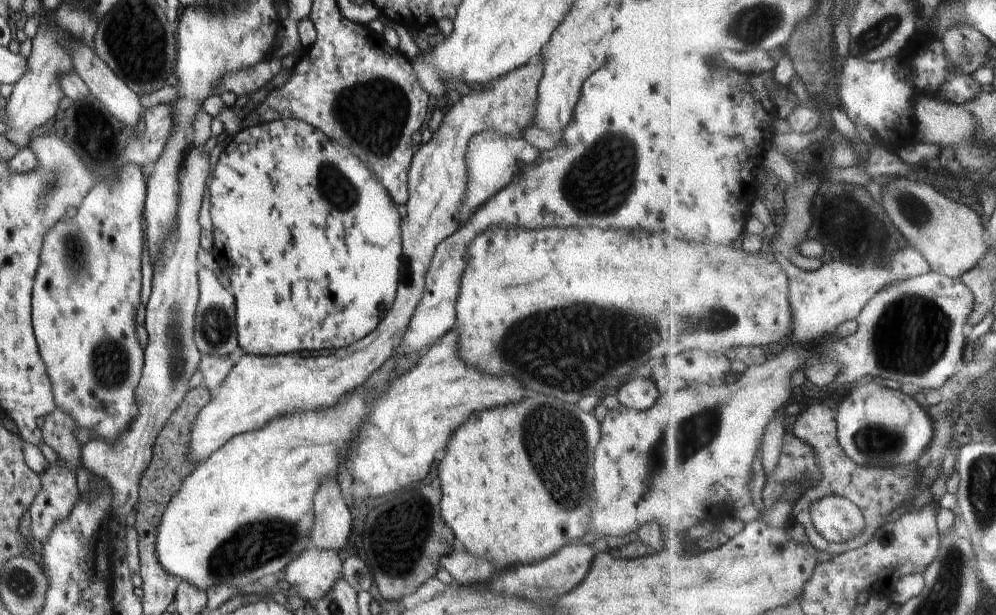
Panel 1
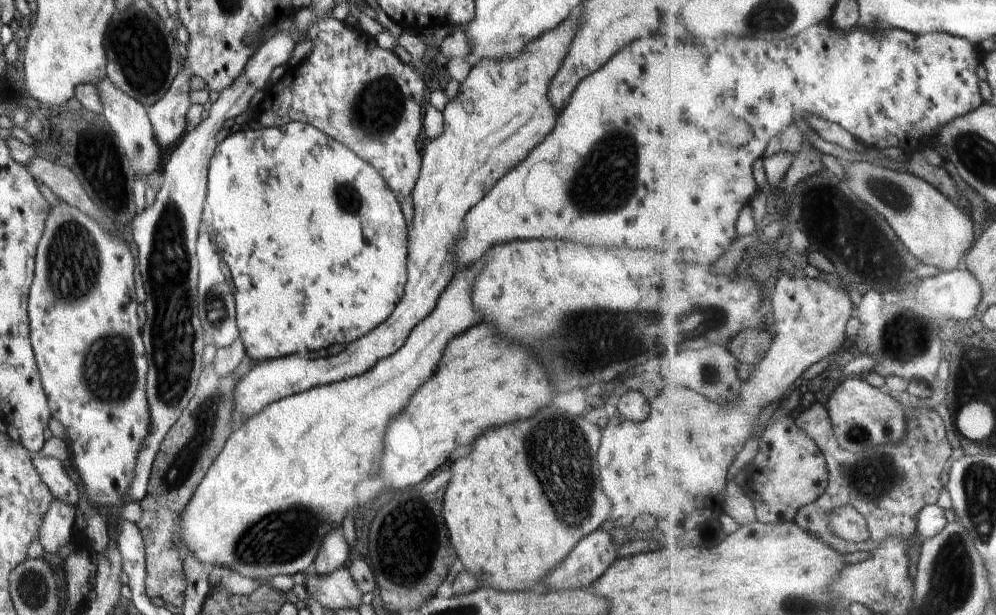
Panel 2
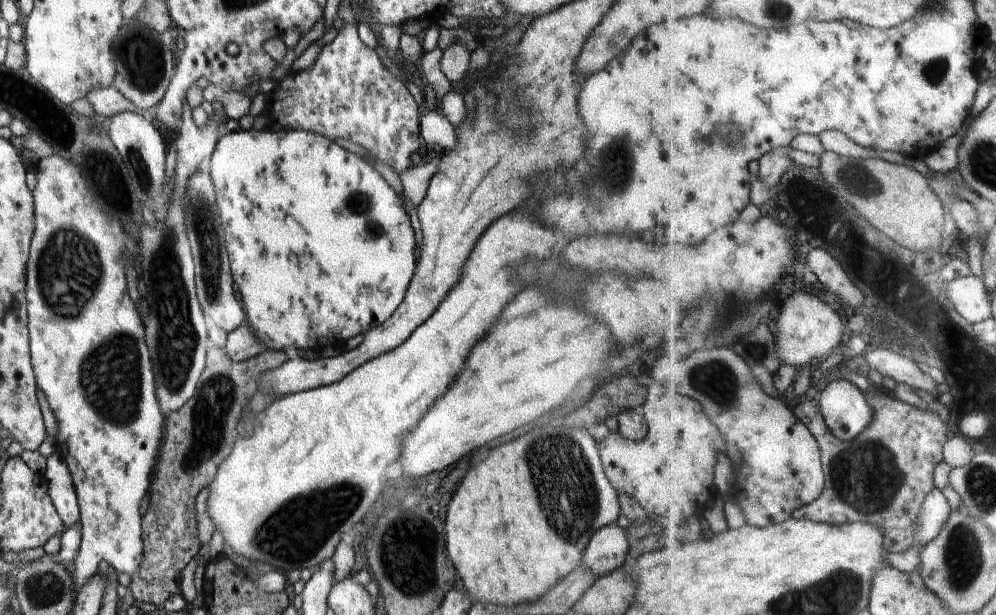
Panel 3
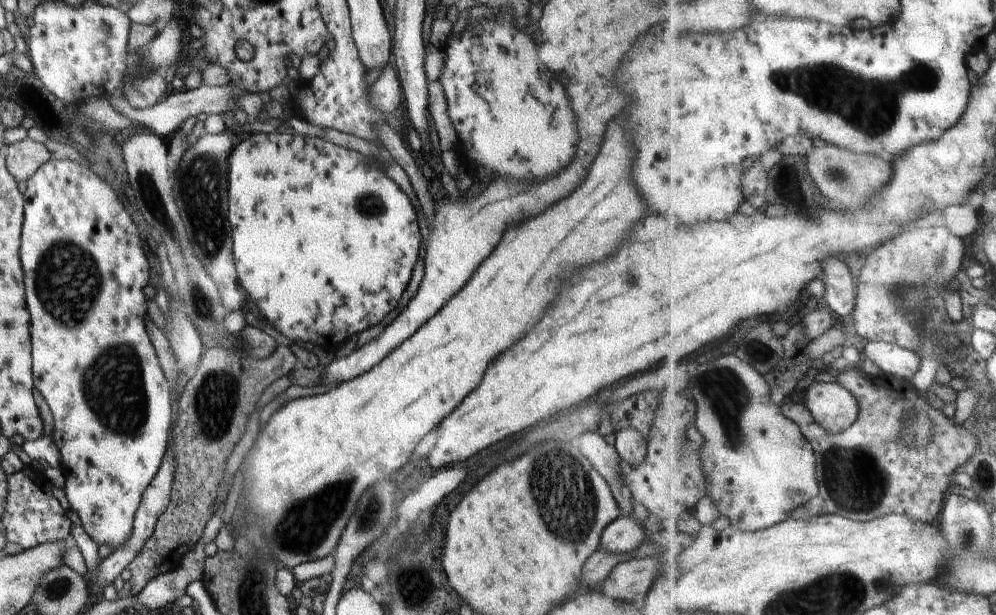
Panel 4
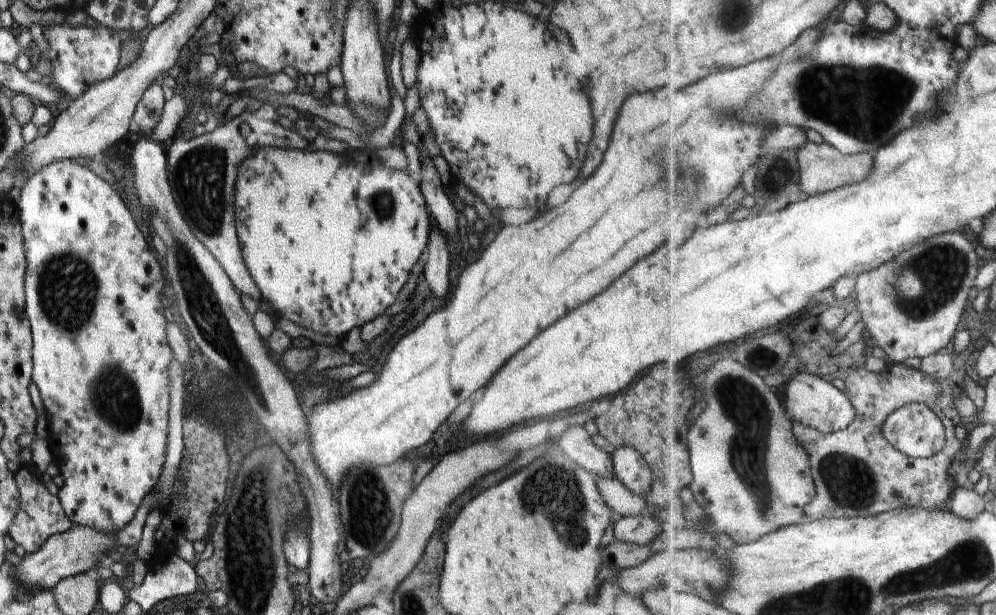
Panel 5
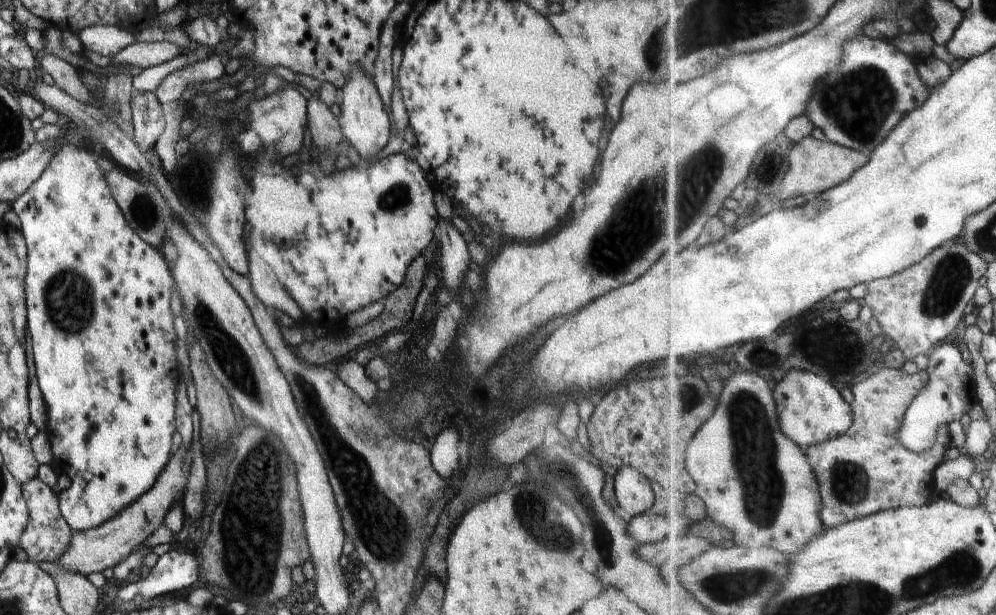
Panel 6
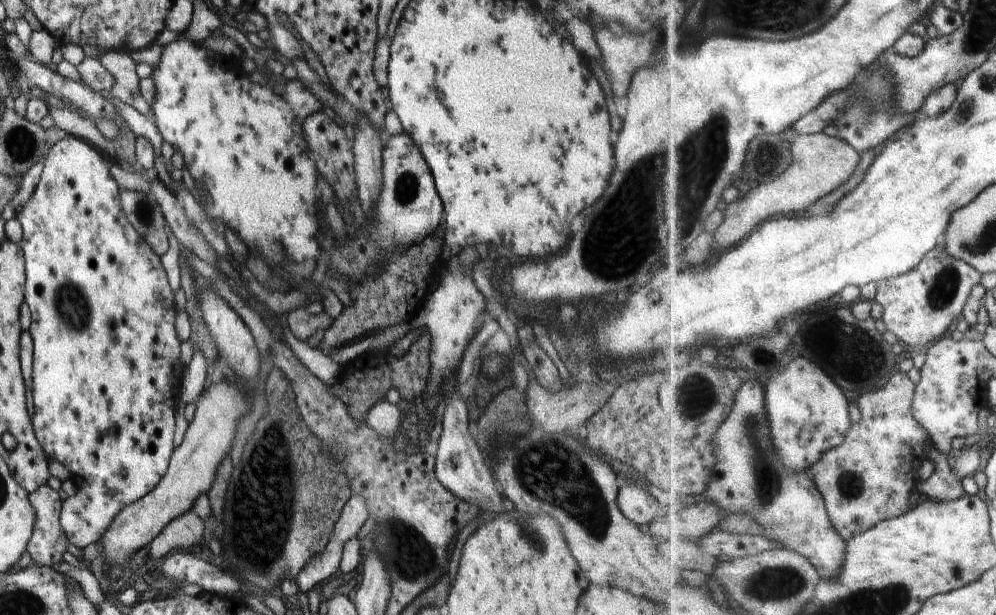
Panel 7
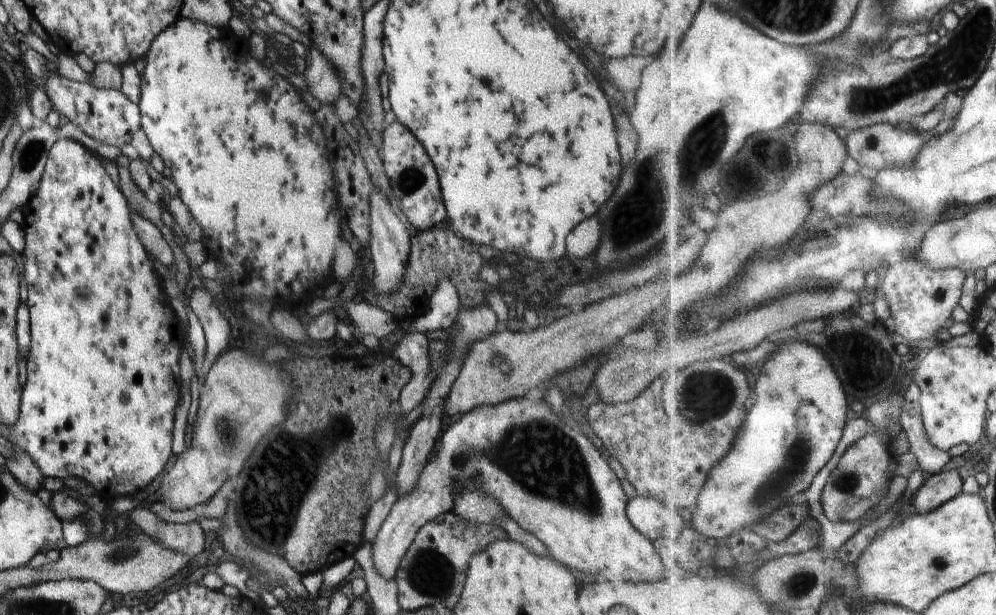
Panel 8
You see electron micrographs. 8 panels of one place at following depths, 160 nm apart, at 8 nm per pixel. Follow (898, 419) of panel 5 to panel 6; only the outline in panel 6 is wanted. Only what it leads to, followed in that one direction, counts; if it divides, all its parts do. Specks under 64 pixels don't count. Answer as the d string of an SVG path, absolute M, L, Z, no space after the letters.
M957 342L940 344L930 356L928 371L932 373L932 380L907 410L901 429L903 443L918 454L925 453L936 444L938 430L942 430L943 425L962 420L966 415L970 416L974 407L980 405L974 378L977 372L975 362L968 364Z

